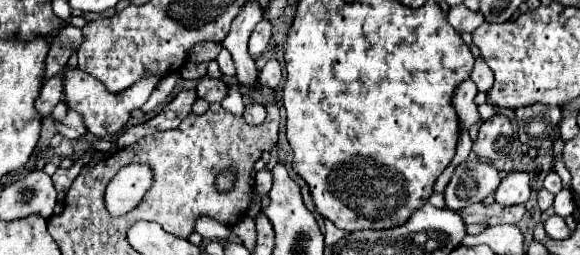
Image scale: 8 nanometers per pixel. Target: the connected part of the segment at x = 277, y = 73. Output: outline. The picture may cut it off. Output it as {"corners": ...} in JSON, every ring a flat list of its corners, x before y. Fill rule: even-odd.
{"corners":[[270,59,270,61,264,65,264,69,260,71,258,81,260,81,260,85,266,85,266,87,276,89,276,87,278,87,278,83,280,83,280,79,282,79,280,63,278,63,276,59]]}

